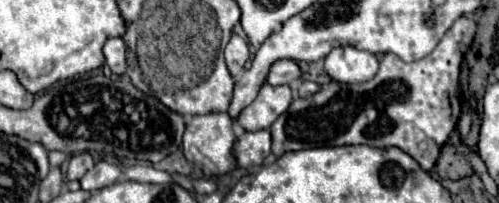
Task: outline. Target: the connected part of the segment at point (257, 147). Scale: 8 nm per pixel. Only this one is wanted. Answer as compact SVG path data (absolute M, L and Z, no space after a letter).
M256 130L256 132L244 132L240 138L236 138L232 156L240 168L260 166L264 158L270 154L270 132L268 130Z

